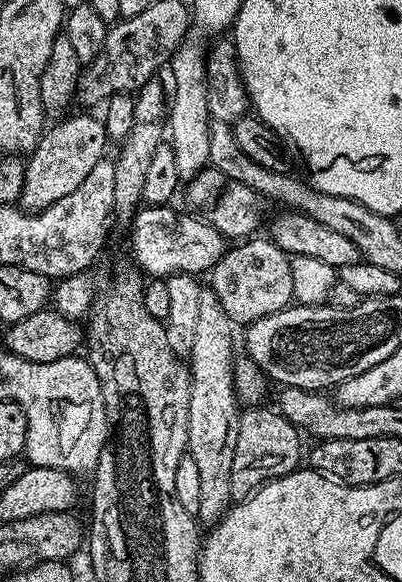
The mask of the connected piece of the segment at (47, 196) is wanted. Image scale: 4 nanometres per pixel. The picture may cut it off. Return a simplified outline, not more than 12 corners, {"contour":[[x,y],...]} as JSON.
{"contour":[[102,117],[48,129],[25,162],[18,205],[49,208],[109,146]]}

